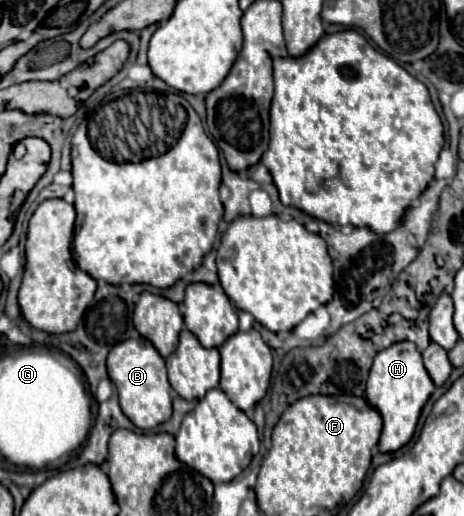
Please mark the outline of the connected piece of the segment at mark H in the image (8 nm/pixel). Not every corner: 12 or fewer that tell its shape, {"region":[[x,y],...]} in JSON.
{"region":[[409,340],[375,356],[365,396],[381,452],[411,440],[435,384]]}

